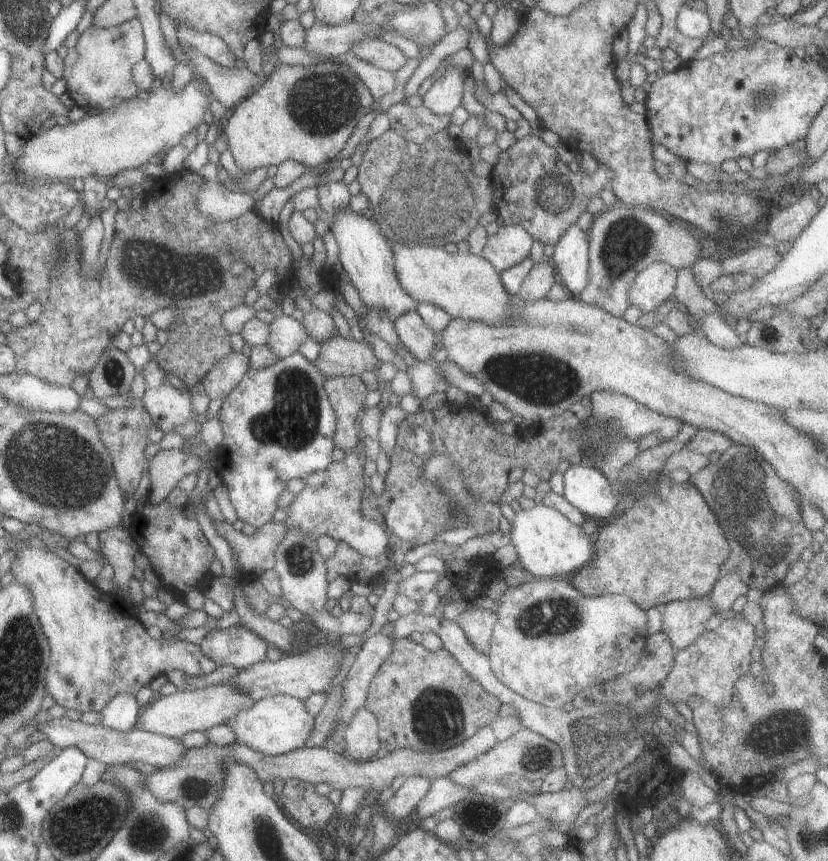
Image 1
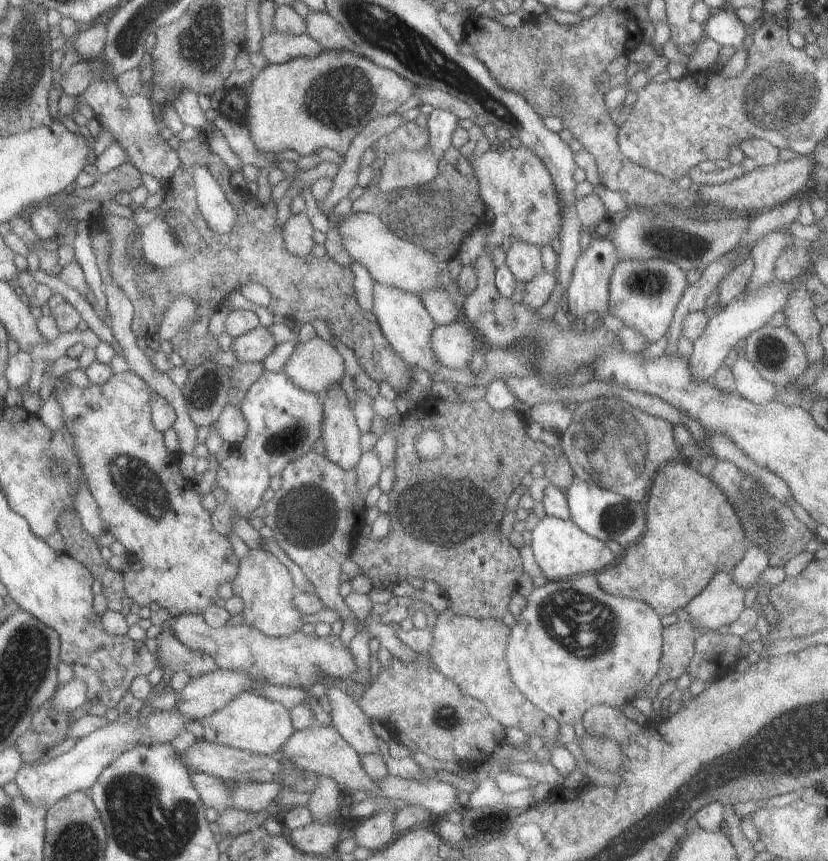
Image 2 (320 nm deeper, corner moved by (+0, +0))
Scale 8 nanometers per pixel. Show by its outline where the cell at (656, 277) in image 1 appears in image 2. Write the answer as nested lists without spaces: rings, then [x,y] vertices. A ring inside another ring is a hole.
[[[662,258],[621,259],[617,261],[608,280],[608,312],[619,318],[623,327],[632,328],[645,339],[647,346],[665,335],[677,301],[686,289],[686,271]]]

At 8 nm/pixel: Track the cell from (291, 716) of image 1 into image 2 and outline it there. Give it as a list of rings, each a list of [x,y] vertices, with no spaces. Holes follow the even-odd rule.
[[[243,691],[235,695],[219,710],[204,716],[200,720],[201,739],[210,743],[219,743],[226,747],[252,752],[258,755],[275,756],[276,750],[291,736],[288,708],[278,702]]]

